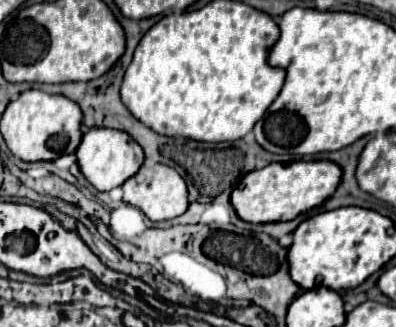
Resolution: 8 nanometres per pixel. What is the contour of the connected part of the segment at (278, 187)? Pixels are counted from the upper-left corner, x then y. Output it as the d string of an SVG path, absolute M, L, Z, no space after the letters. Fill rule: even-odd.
M294 161L270 163L252 175L244 175L240 185L232 191L230 201L238 217L248 223L274 223L290 221L296 215L322 205L338 187L342 169L332 161Z

